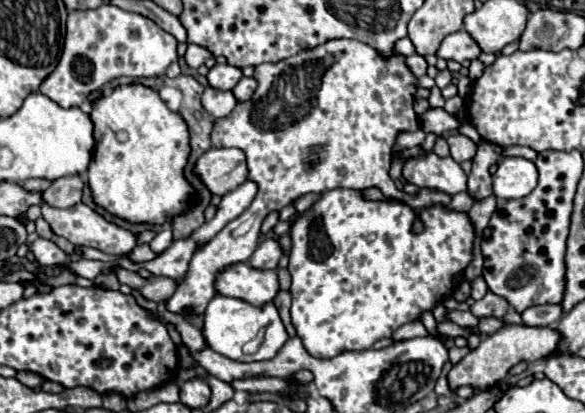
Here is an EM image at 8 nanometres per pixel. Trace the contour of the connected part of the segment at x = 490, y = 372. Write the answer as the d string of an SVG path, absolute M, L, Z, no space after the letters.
M509 324L505 328L501 328L499 332L485 336L481 340L481 344L471 350L465 358L461 358L461 362L457 362L449 374L447 374L447 382L449 382L449 390L457 390L461 386L471 386L475 390L483 390L493 386L495 382L501 382L507 378L507 372L511 370L511 366L515 366L521 360L527 362L537 362L543 358L549 358L549 354L553 354L557 350L561 336L555 328L529 328L525 324L517 326L517 324Z

